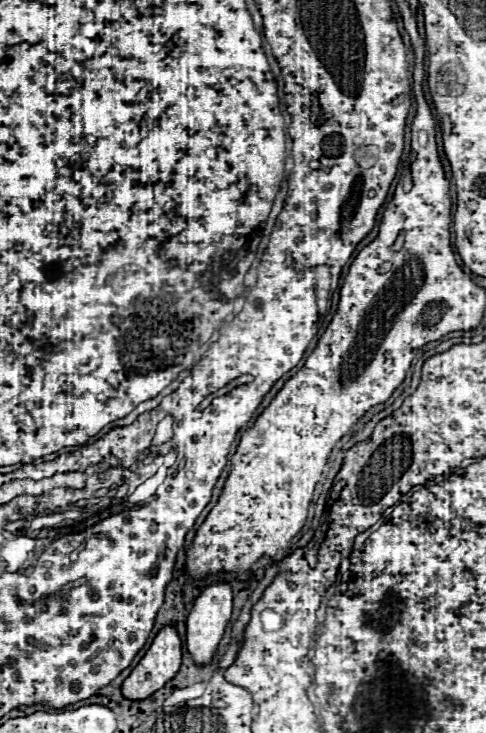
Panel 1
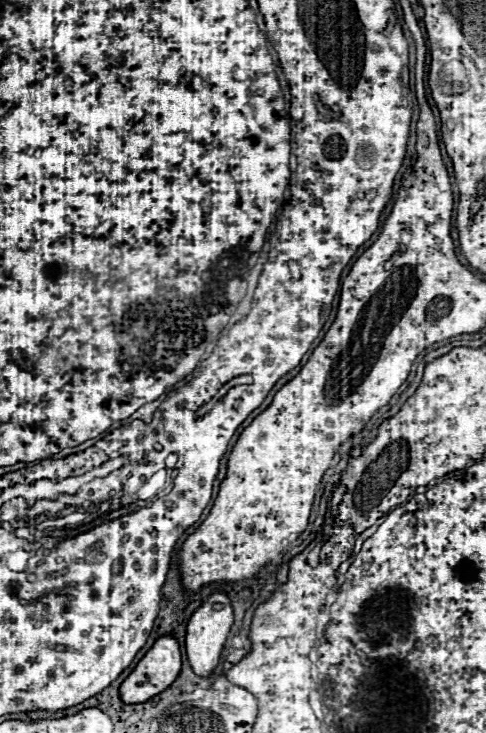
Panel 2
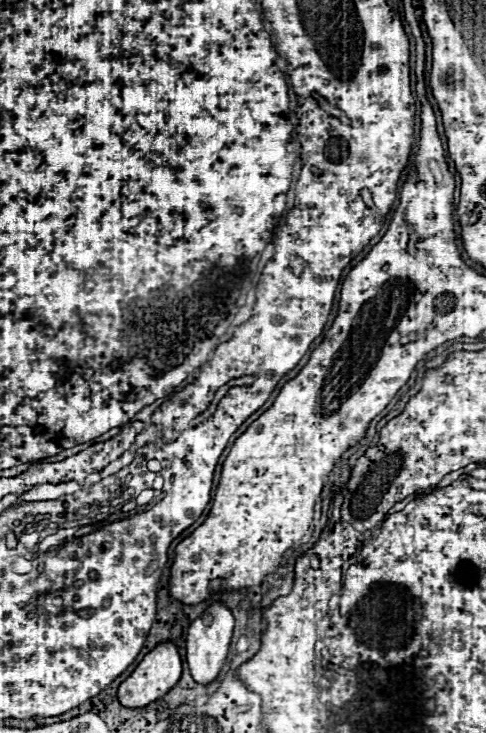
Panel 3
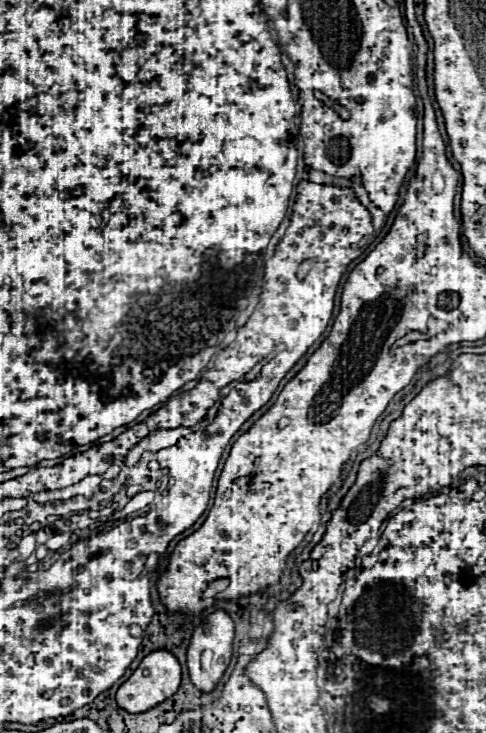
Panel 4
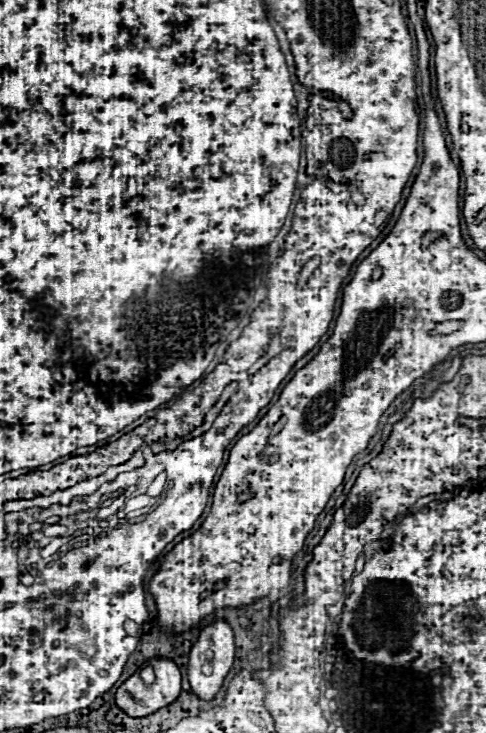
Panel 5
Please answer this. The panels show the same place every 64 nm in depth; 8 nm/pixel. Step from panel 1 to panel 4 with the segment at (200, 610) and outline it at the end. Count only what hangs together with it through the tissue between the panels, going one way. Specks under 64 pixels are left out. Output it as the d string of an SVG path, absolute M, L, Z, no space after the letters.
M216 610L208 614L206 620L194 628L186 656L188 656L190 678L194 686L200 688L202 692L212 692L218 680L222 678L224 670L228 668L230 656L232 656L232 638L234 638L234 622L224 610Z

